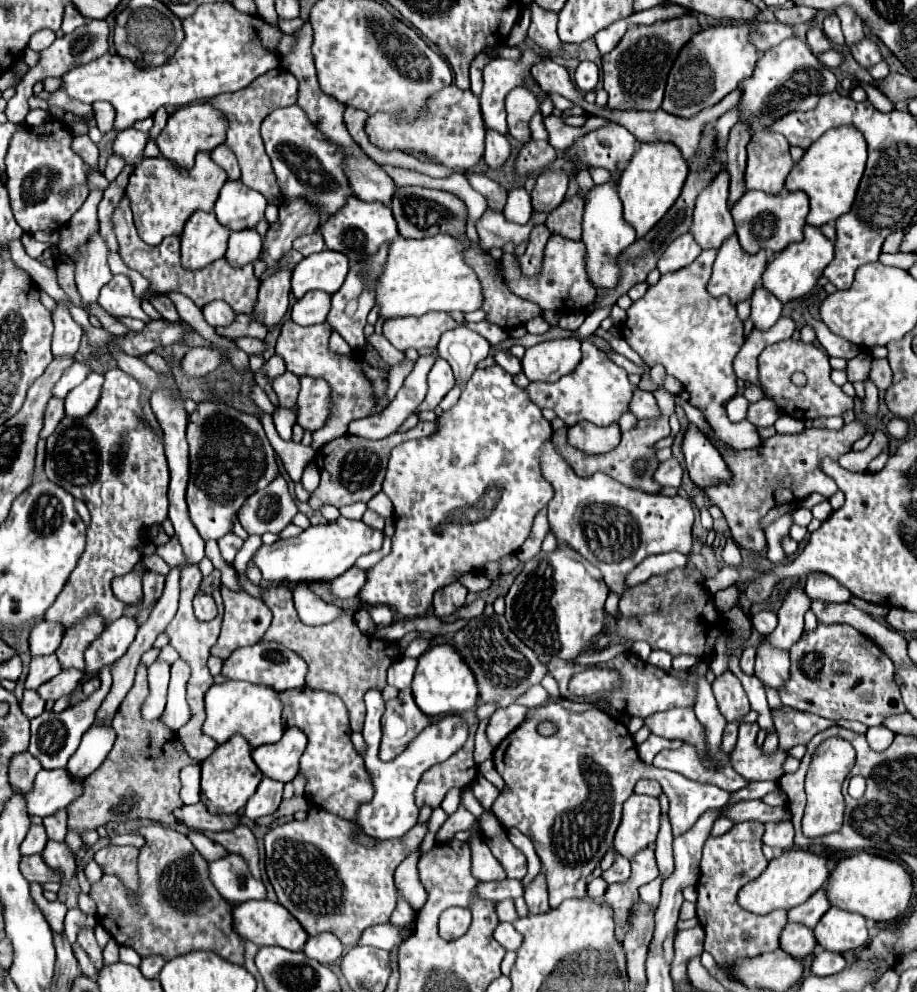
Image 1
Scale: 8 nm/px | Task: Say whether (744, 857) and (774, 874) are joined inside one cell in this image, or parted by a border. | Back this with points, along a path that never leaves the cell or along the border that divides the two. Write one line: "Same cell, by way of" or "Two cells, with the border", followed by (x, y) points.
Two cells, with the border (768, 862), (765, 871), (757, 879), (747, 883), (738, 892), (737, 901), (745, 911), (753, 912), (755, 915), (768, 915), (776, 910), (788, 912)

